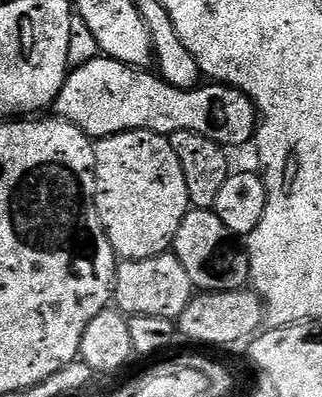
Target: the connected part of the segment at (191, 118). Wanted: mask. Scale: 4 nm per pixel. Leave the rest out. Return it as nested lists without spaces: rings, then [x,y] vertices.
[[[100,57],[74,68],[68,74],[61,93],[55,98],[53,111],[58,118],[69,120],[95,141],[119,135],[123,131],[152,131],[168,137],[173,133],[192,131],[201,133],[201,137],[209,137],[209,141],[224,149],[243,147],[246,143],[248,146],[254,140],[259,125],[259,113],[255,109],[255,102],[235,87],[214,81],[206,85],[200,85],[189,91],[177,89],[150,70],[136,69],[115,59]]]

